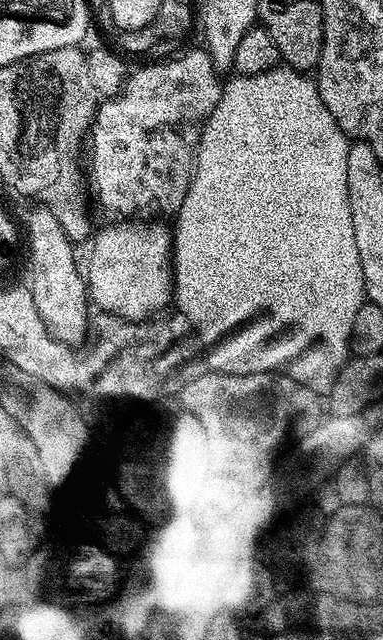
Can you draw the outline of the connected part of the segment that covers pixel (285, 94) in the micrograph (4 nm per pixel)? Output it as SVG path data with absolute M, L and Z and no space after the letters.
M280 64L274 66L269 72L260 74L241 74L231 76L223 82L223 94L217 100L217 108L209 116L209 120L203 126L203 131L199 137L199 148L195 151L195 169L191 176L189 192L181 204L179 213L174 215L173 222L173 269L175 271L175 289L173 291L173 302L178 313L183 314L189 320L189 324L199 335L199 341L205 347L205 362L216 374L284 374L297 384L309 388L317 396L330 395L335 378L341 372L343 365L349 360L351 349L351 329L353 320L357 316L357 308L365 301L365 291L363 289L363 273L361 272L361 256L357 256L357 236L353 236L353 216L349 212L349 184L345 180L345 160L347 159L347 148L349 139L343 133L342 128L333 120L329 108L319 95L319 87L314 77L308 76L304 71L295 70L293 67Z

